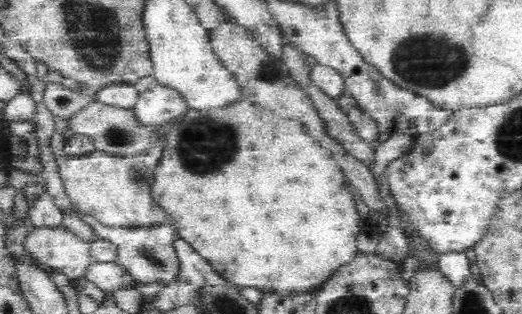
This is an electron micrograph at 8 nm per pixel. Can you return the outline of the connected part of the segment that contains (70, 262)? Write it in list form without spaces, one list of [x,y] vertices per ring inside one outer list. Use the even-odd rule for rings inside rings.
[[[63,225],[36,227],[25,248],[45,267],[52,267],[70,281],[86,276],[93,259],[90,243],[71,233]]]

